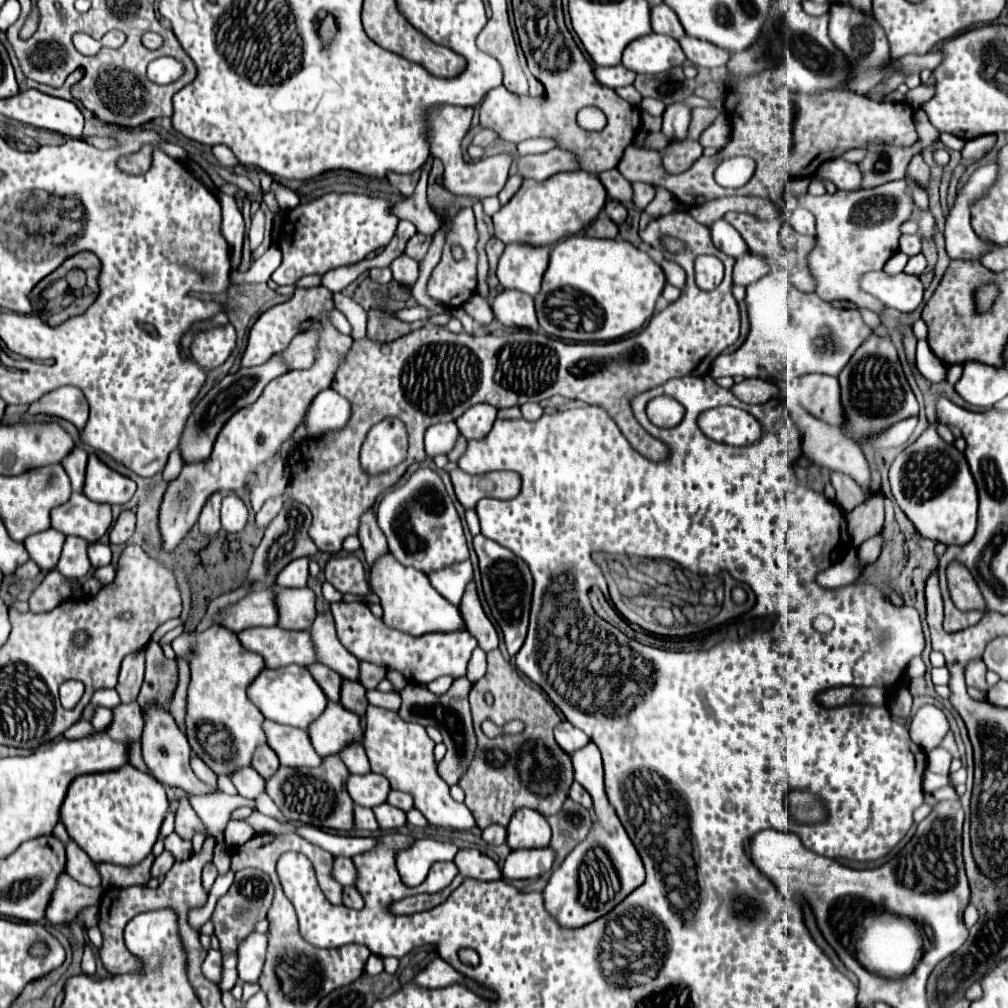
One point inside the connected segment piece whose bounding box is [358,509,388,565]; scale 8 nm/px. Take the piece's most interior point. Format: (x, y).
(373, 541)

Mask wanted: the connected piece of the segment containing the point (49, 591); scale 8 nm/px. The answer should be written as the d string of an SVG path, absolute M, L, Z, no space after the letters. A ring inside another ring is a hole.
M54 569L46 575L46 579L40 583L40 587L32 593L30 597L30 611L34 613L42 613L42 611L50 611L54 607L58 607L62 601L66 601L68 597L72 597L72 591L68 587L68 583L64 581L64 577Z

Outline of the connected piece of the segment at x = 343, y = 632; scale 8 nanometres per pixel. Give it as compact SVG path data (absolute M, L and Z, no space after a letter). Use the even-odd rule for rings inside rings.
M340 601L340 603L332 603L330 609L334 615L338 639L354 657L386 669L400 671L408 683L430 683L442 675L452 675L454 679L464 677L470 655L474 647L478 647L476 639L466 629L458 629L450 633L426 633L420 637L406 635L398 629L388 627L382 618L375 617L366 603Z

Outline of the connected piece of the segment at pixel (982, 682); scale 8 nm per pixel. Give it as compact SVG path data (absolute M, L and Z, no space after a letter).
M972 661L968 667L966 667L966 683L970 687L976 687L980 691L986 691L988 693L988 685L986 685L986 665L984 661Z

